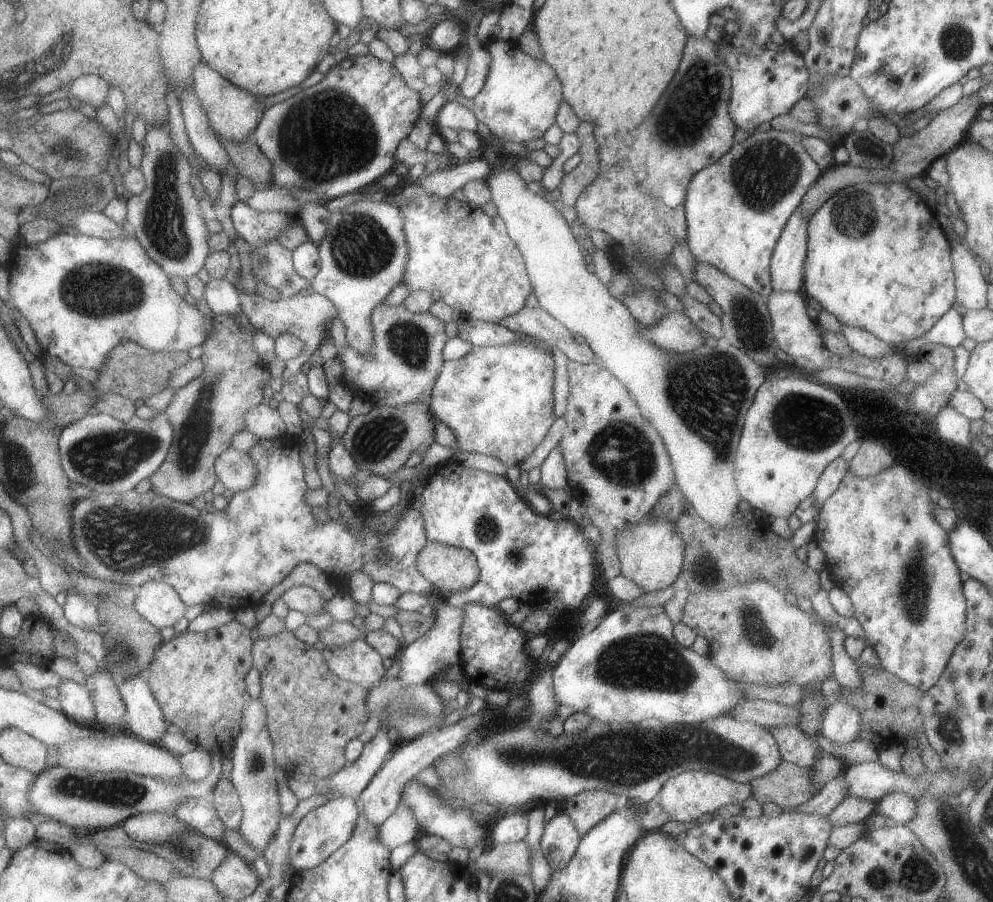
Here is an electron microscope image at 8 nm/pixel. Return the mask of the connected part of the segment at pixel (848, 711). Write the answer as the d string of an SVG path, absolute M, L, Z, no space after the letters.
M837 699L826 708L820 726L820 734L832 744L850 744L859 734L859 712L851 704Z

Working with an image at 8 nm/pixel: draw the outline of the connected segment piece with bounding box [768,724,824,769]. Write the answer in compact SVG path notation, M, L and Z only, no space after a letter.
M779 726L779 728L769 728L771 736L775 738L781 761L795 764L800 768L811 768L823 750L817 744L816 738L807 738L798 726Z

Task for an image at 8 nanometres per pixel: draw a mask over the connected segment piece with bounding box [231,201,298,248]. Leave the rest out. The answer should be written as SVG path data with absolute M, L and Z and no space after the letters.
M241 201L237 202L237 204L233 206L233 210L231 210L231 219L238 231L238 235L252 248L261 248L263 244L267 244L267 242L271 242L271 240L277 240L277 238L285 232L285 228L291 224L293 217L298 218L296 215L287 214L287 212L256 212L249 204Z

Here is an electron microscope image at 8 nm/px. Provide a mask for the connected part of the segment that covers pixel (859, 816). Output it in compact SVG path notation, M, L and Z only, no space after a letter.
M847 796L833 808L827 820L831 827L867 822L874 816L873 808L875 804L872 801L857 796Z

